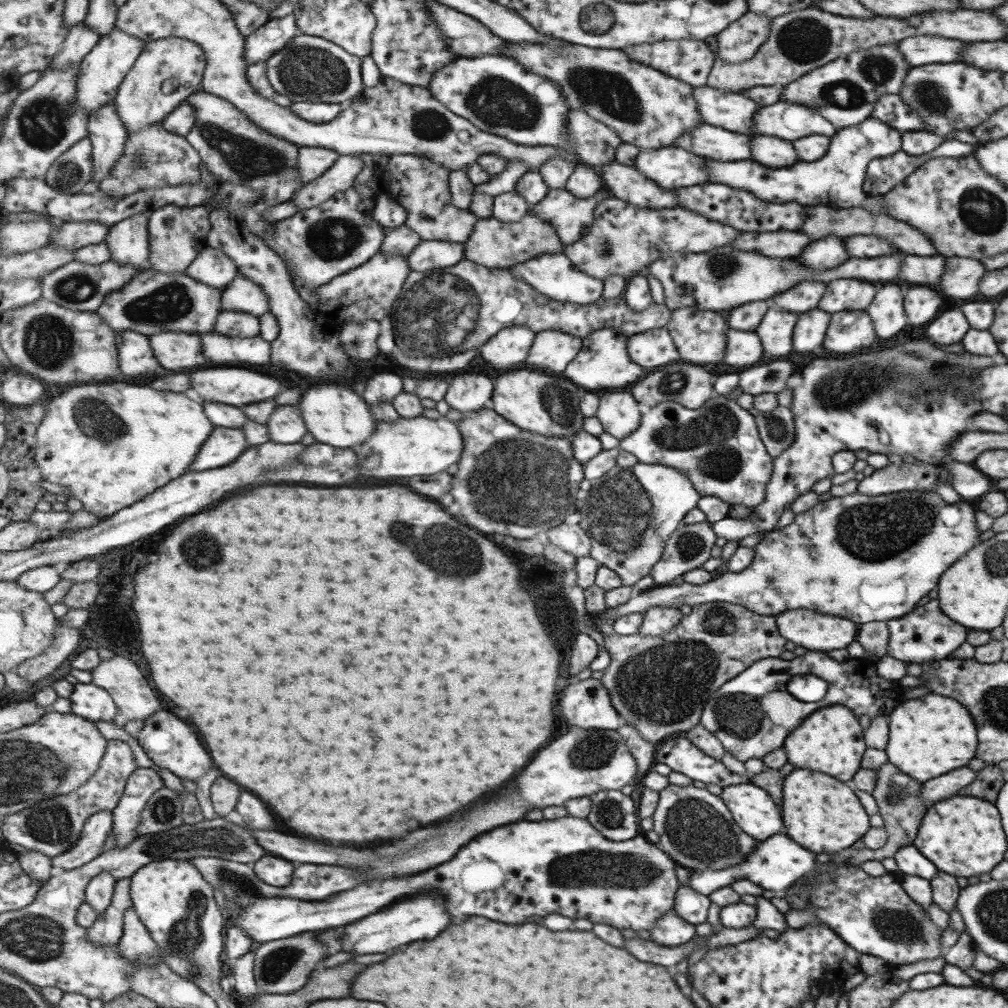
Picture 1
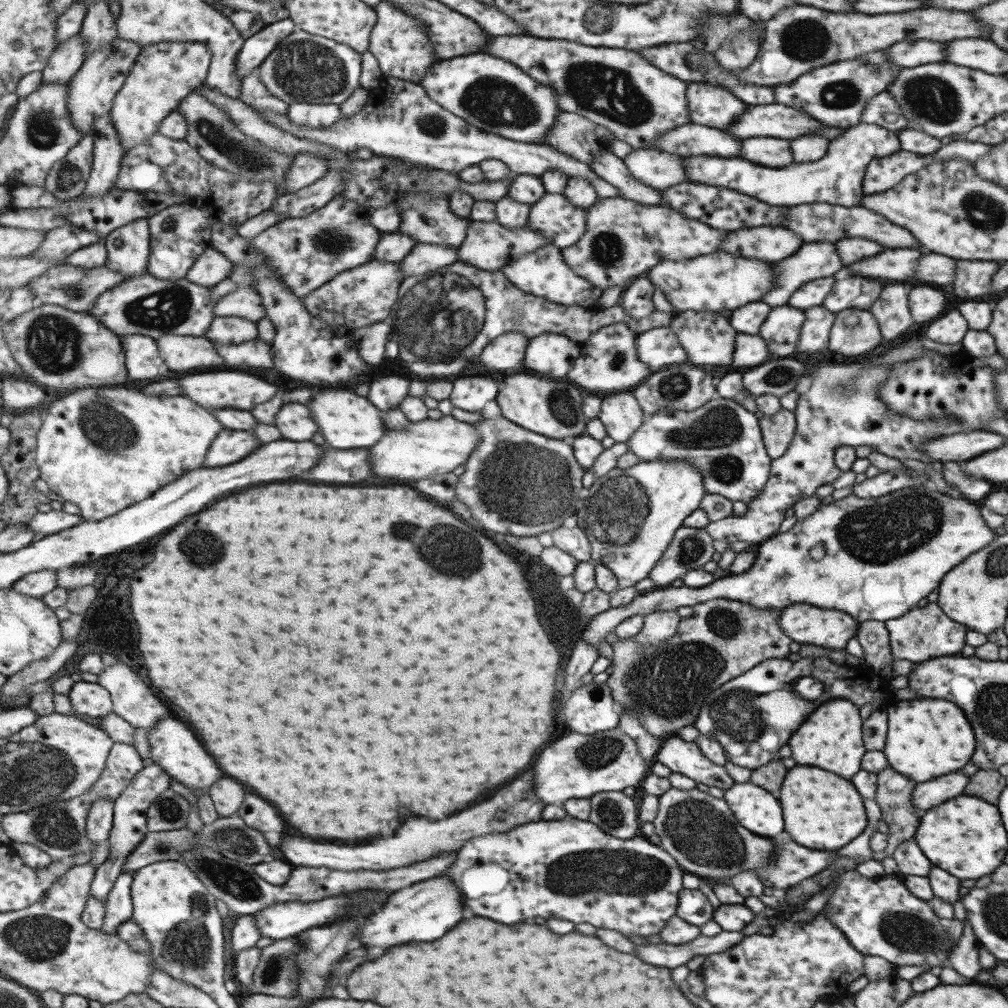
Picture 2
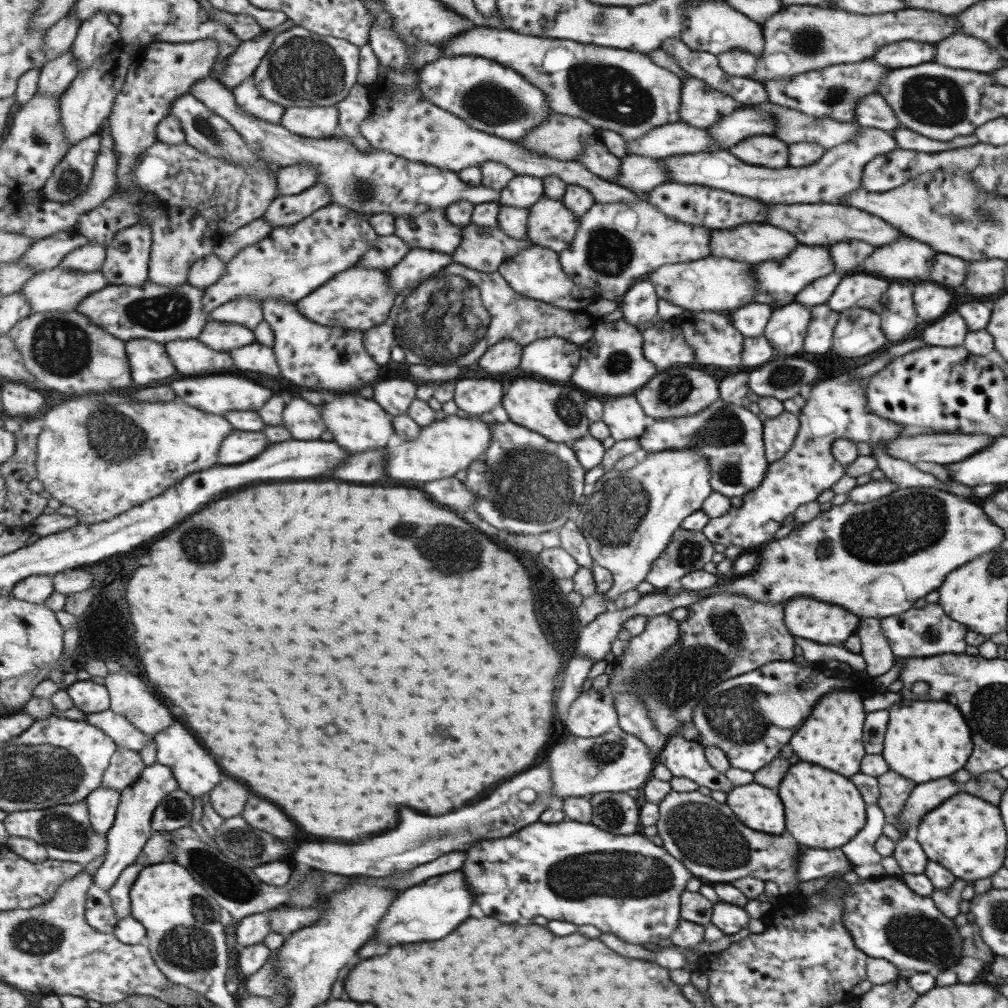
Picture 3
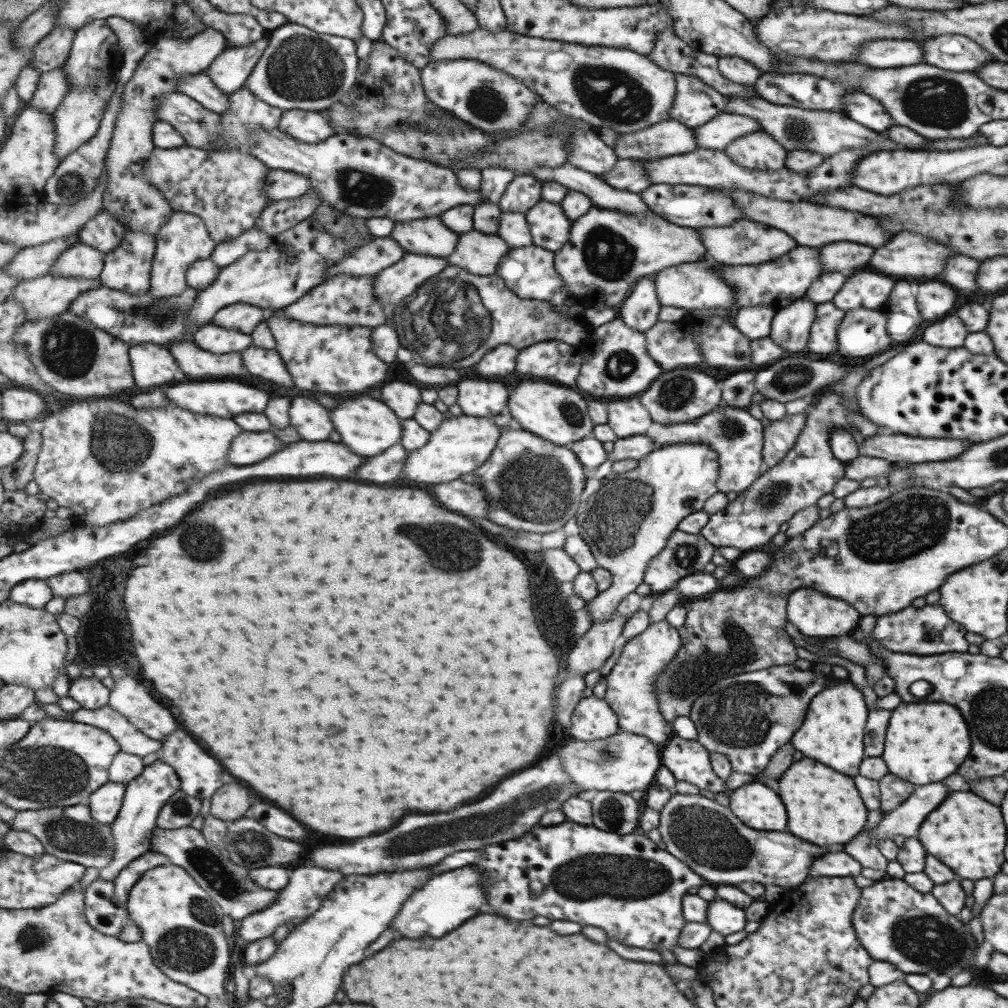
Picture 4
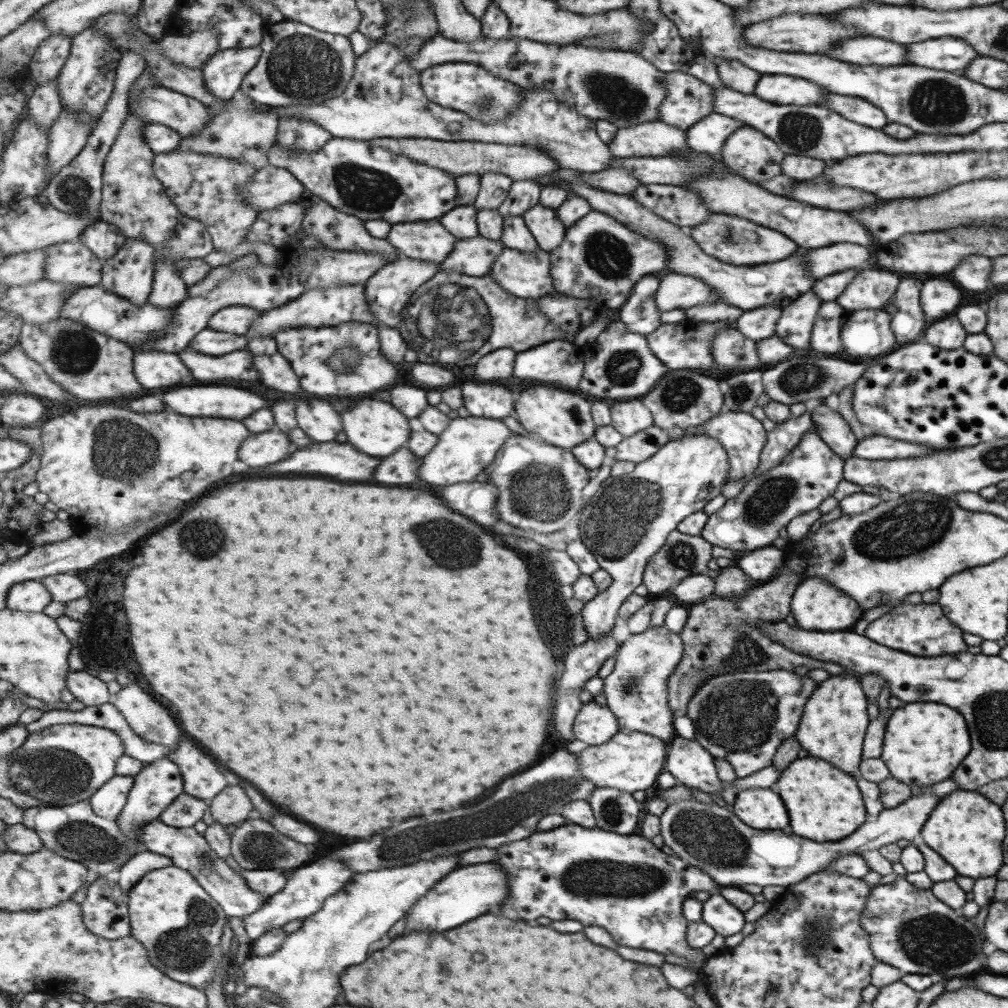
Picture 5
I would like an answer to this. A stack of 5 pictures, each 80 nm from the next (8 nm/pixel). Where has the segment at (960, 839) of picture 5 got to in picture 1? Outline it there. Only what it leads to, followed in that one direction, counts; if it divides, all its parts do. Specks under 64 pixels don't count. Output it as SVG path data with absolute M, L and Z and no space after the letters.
M953 796L927 808L916 834L917 838L913 839L913 846L929 862L933 862L937 870L943 870L959 878L969 878L989 872L997 862L1003 860L1003 852L1007 850L995 806L989 804L987 800L979 800L971 796Z

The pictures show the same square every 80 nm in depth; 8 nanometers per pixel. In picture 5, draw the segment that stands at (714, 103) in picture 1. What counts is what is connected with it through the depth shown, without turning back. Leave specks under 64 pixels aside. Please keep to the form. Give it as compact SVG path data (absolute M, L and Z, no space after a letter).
M686 72L666 73L668 98L660 108L660 120L687 131L704 116L713 113L715 91Z

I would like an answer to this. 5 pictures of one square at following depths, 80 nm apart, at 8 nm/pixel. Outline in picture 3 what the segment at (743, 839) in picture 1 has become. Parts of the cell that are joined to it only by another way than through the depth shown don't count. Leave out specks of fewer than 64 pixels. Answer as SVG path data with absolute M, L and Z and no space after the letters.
M671 791L660 804L660 819L656 825L663 846L676 856L700 880L713 883L730 883L743 876L775 882L780 897L797 886L795 866L799 844L793 838L769 836L741 824L726 803L716 802L710 796L691 792Z

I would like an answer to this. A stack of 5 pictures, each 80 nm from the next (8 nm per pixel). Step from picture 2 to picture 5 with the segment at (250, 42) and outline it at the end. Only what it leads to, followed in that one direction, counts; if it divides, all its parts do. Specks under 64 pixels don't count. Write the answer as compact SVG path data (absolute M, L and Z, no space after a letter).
M257 46L223 50L213 55L201 68L209 91L217 98L231 101L241 92L245 76L257 66L263 52Z

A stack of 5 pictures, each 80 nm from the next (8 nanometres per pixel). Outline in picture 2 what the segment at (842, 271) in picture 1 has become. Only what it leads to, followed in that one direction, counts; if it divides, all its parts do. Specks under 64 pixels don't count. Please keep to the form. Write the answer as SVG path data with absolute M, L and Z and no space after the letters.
M885 248L883 252L859 260L857 264L845 266L843 272L849 276L865 276L865 278L885 278L885 280L905 280L915 272L915 264L921 258L921 250L917 248Z

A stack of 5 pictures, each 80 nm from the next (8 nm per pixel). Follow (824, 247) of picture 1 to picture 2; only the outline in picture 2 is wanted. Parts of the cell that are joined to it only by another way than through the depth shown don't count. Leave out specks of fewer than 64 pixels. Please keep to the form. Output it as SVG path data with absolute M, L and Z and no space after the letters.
M803 244L793 256L771 266L773 282L770 289L760 296L760 301L770 307L783 306L797 286L807 280L831 276L839 268L841 262L833 244Z

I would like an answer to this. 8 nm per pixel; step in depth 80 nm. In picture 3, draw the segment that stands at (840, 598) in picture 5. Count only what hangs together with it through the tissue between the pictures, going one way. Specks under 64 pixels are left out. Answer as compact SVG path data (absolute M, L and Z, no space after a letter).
M809 597L786 600L783 614L789 634L817 644L841 644L857 628L857 616L845 612L845 608L821 604Z

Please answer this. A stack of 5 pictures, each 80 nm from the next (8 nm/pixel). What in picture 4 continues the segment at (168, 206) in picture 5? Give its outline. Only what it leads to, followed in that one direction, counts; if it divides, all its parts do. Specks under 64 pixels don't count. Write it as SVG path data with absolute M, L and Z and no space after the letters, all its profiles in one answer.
M209 28L193 35L190 39L169 37L152 42L147 56L139 62L133 78L123 91L122 105L116 122L114 137L106 158L108 188L103 206L109 214L124 222L129 230L157 236L174 213L172 204L146 175L146 162L156 150L153 140L154 124L158 102L163 96L177 91L177 84L183 77L199 73L209 74L212 64L227 49L227 39L222 32Z

